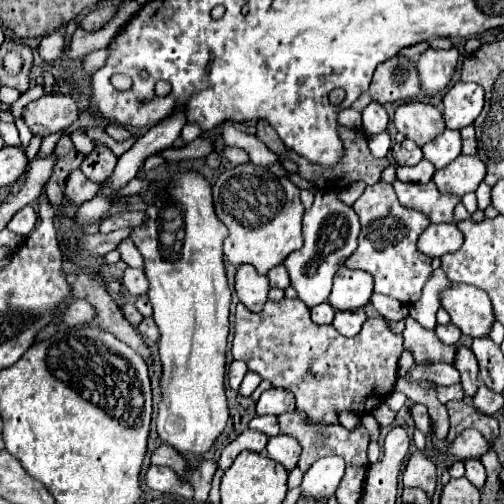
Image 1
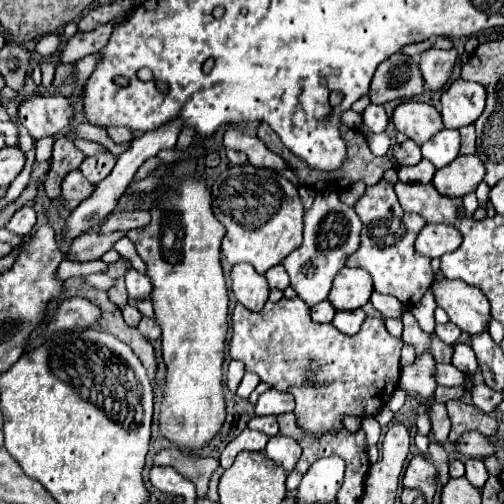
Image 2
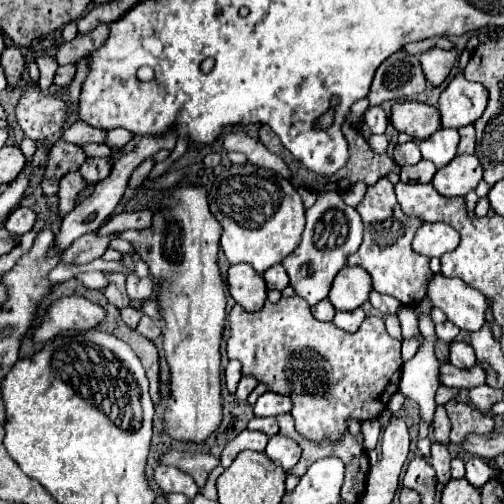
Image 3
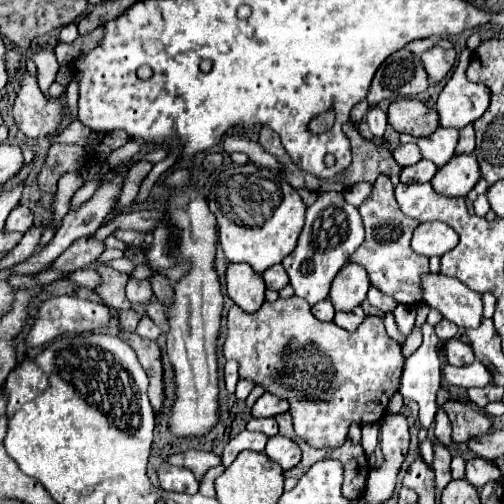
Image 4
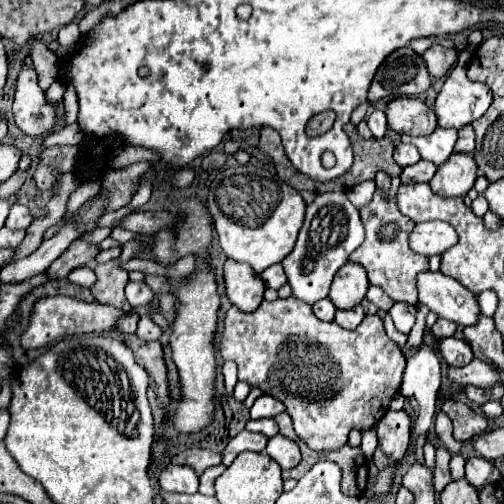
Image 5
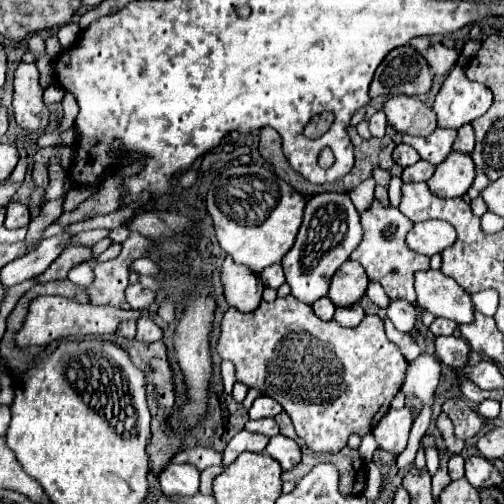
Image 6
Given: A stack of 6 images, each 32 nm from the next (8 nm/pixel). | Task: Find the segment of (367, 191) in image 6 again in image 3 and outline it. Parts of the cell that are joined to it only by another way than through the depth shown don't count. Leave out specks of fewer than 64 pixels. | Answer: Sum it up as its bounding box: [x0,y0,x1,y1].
[342,182,368,206]

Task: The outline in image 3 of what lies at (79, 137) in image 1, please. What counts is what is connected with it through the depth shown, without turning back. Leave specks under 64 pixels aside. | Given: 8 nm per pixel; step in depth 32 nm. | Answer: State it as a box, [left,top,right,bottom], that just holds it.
[81,143,112,157]

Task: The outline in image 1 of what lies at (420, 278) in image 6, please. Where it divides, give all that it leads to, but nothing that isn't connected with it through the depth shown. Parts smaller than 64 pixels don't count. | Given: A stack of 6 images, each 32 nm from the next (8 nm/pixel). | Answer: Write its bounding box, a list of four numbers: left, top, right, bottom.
[440,284,494,338]

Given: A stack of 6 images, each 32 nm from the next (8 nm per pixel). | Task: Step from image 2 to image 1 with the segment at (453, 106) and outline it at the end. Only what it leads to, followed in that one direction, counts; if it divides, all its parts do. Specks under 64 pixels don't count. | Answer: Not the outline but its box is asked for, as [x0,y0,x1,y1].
[442,82,484,130]

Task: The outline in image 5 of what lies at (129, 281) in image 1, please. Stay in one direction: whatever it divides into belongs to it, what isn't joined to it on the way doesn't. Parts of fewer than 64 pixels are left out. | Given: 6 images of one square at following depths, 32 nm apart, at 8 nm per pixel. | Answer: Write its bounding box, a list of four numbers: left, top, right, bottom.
[126,282,154,308]

